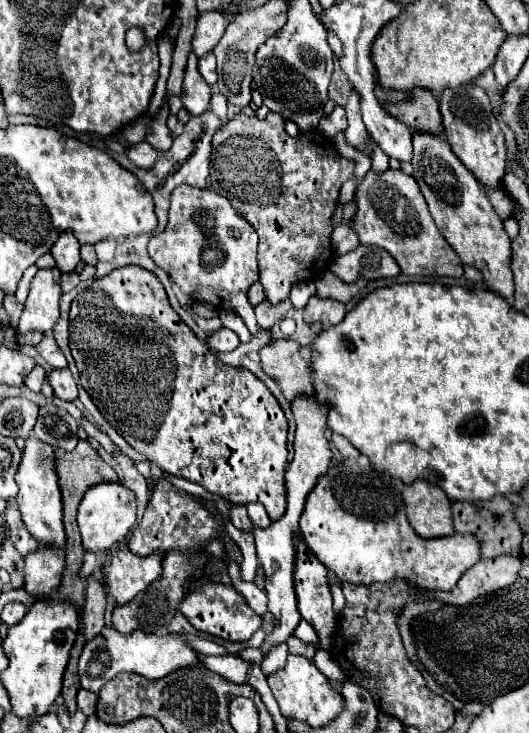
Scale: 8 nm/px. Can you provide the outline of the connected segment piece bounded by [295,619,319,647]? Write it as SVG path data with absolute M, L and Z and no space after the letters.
M301 619L301 623L297 625L297 629L295 629L295 635L297 635L301 641L305 641L305 643L311 643L311 645L319 647L319 641L317 641L317 633L315 633L313 625L311 625L311 623L307 623L305 619Z

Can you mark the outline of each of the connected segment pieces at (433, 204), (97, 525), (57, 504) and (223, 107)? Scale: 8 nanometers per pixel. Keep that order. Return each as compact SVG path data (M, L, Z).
M413 135L413 161L411 161L421 193L429 205L429 213L445 237L445 241L461 257L463 265L471 265L483 273L485 285L505 299L513 299L513 273L511 273L511 239L497 219L485 191L473 173L455 157L449 143L433 135Z
M99 483L91 487L79 503L77 525L81 531L81 543L87 551L93 553L107 551L121 539L125 539L129 529L135 525L135 519L137 519L137 503L133 491L125 489L121 483Z
M37 437L25 439L23 457L19 469L15 473L15 483L19 485L17 493L17 507L23 515L23 523L35 535L39 543L59 545L65 549L65 531L63 531L63 505L61 505L61 491L59 491L59 477L55 471L55 453L53 447L39 441Z
M215 93L215 95L212 95L210 104L211 111L225 123L227 121L227 99L223 99L223 95Z

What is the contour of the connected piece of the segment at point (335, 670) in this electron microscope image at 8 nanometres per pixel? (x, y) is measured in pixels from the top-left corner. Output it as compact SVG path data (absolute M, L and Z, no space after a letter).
M317 649L315 659L313 659L315 667L327 677L327 679L335 679L339 683L345 683L347 679L343 679L343 671L339 671L339 667L335 667L335 661L331 659L331 655L327 655L327 651Z

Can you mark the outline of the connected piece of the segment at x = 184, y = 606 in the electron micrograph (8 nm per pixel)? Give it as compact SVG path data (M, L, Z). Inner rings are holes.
M211 581L203 583L203 587L193 589L183 597L179 611L197 631L213 637L221 637L225 641L247 641L261 627L261 617L251 611L243 595L239 595L239 591L233 585L221 585Z

